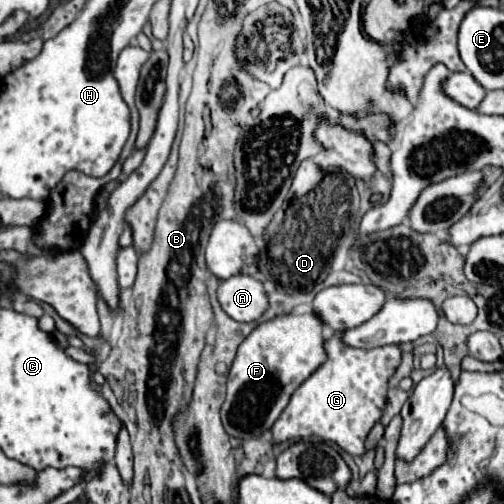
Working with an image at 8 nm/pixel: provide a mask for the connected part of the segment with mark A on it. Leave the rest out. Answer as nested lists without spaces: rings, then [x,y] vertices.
[[[235,275],[221,281],[217,299],[221,309],[235,321],[257,321],[269,305],[263,283],[251,275]]]

